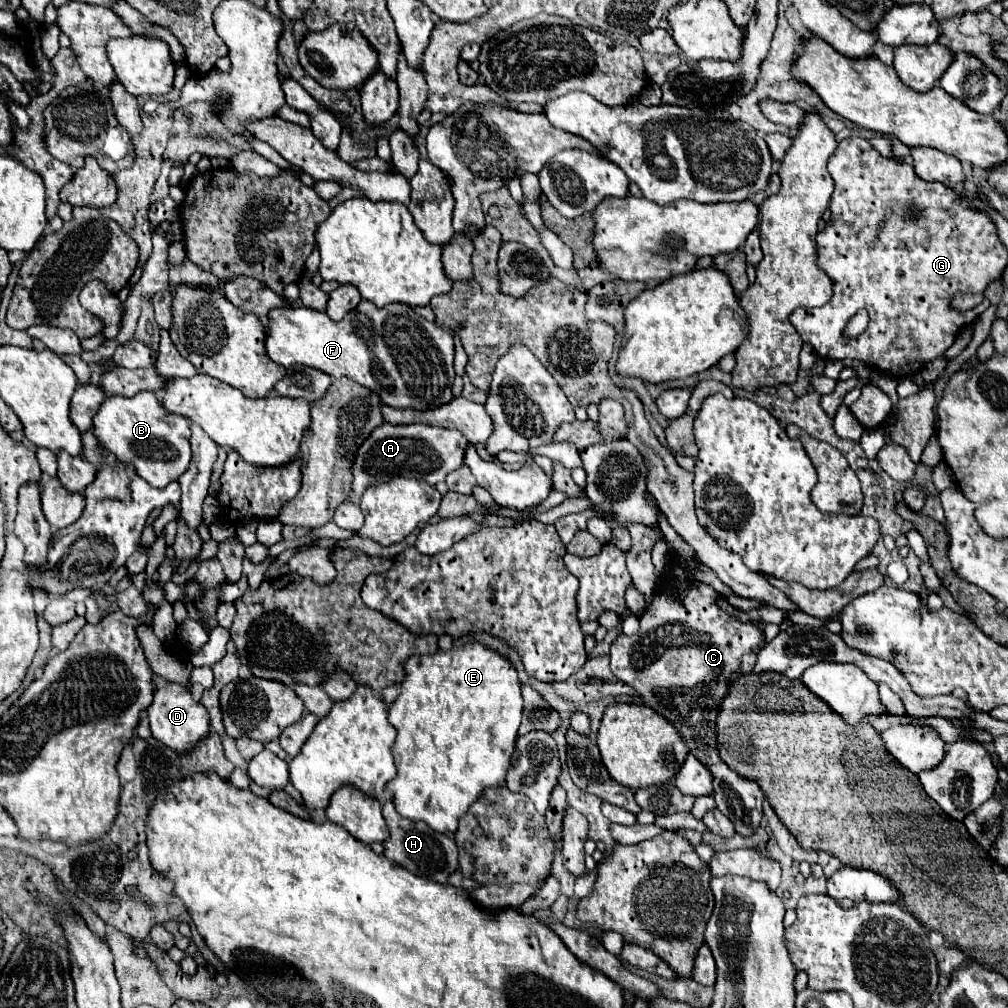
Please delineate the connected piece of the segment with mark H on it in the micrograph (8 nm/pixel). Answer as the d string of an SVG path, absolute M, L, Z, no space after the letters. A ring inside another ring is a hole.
M390 799L384 801L382 815L390 829L390 837L382 843L384 857L388 857L396 865L402 865L404 869L408 869L410 873L414 873L418 877L426 877L426 879L432 879L442 885L448 883L448 877L458 869L458 849L454 845L454 839L450 835L432 831L426 823L414 823L414 821L400 817Z

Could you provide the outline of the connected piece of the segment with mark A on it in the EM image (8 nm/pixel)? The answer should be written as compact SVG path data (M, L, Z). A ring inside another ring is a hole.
M382 423L370 437L358 447L358 453L352 461L352 483L350 483L350 497L348 501L358 501L360 495L370 485L380 485L392 481L394 477L410 477L422 479L430 485L444 481L444 477L458 469L464 459L464 449L468 441L462 437L460 431L432 427L432 425L390 425Z

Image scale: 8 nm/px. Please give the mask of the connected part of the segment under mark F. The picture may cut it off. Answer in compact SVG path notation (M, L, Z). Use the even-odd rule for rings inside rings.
M362 301L356 311L334 323L326 313L302 305L272 309L264 339L266 353L282 367L294 363L316 367L332 377L350 377L376 391L382 403L400 409L434 409L452 399L454 339L436 323L416 315L410 305L390 303L386 309ZM356 317L356 333L354 333Z

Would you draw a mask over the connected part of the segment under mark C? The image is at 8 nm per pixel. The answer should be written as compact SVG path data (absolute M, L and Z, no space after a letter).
M668 567L662 577L660 591L654 593L646 613L640 617L640 631L632 637L618 637L610 649L610 667L612 673L632 687L644 705L650 705L666 717L674 727L678 727L680 737L686 741L690 753L710 769L714 777L714 801L716 809L720 809L736 827L740 835L752 835L752 831L760 825L762 819L762 799L764 793L756 781L750 781L736 771L732 771L718 755L716 749L716 723L718 723L718 705L722 705L722 697L730 691L730 685L740 675L740 657L746 653L756 653L764 645L764 633L760 629L760 621L740 621L736 615L730 615L718 605L718 599L728 599L718 593L708 583L696 581L682 567Z

